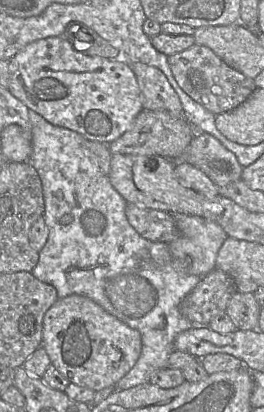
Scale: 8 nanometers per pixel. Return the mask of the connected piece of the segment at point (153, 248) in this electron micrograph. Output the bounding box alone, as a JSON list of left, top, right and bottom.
[28,109,202,391]

